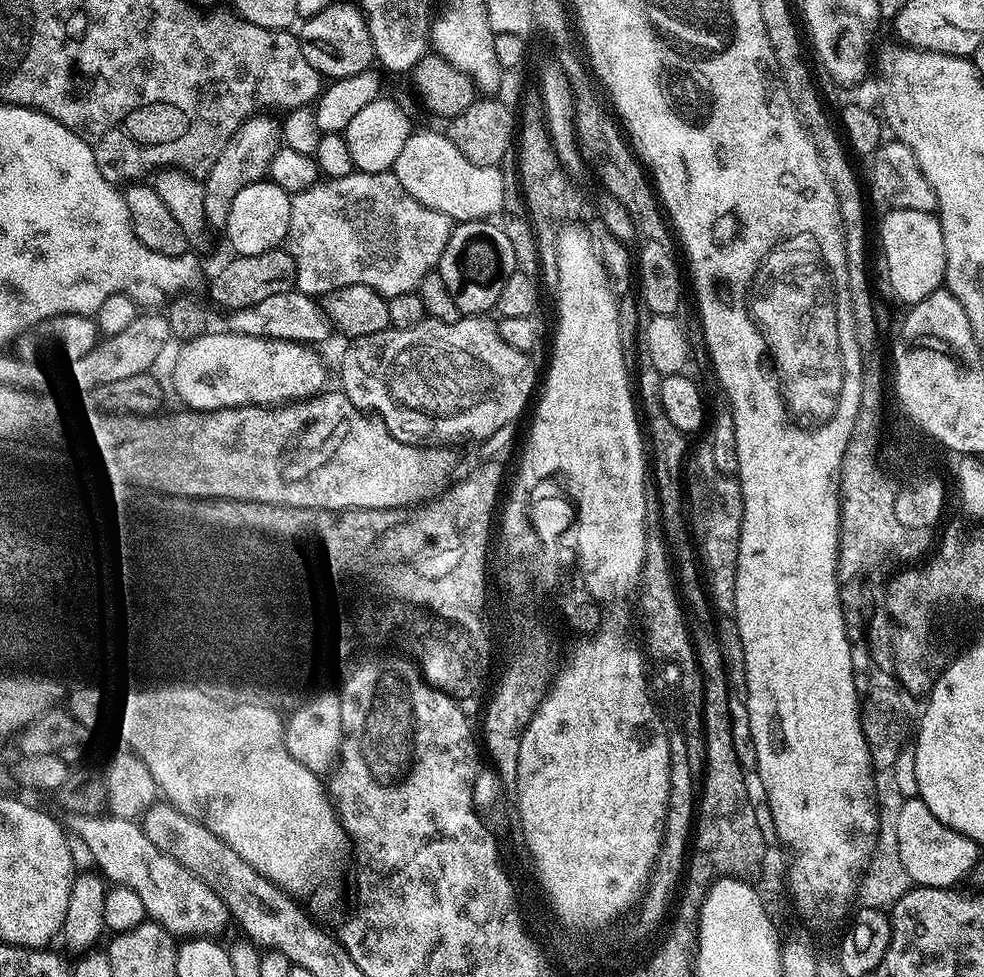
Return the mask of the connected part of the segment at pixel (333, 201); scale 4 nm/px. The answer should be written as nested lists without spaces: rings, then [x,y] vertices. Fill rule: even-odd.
[[[332,182],[332,188],[319,188],[317,183],[313,184],[305,192],[300,192],[292,196],[290,202],[290,226],[294,230],[294,240],[296,236],[296,248],[291,249],[292,256],[296,260],[296,278],[294,281],[295,287],[301,292],[309,294],[317,294],[316,292],[327,293],[334,288],[342,286],[354,286],[352,280],[360,280],[360,236],[356,236],[356,228],[348,228],[348,220],[344,220],[344,216],[340,216],[340,204],[344,204],[344,200],[340,200],[340,192],[336,192],[336,184]]]

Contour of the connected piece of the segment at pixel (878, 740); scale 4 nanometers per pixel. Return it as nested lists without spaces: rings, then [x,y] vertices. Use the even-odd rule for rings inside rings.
[[[876,668],[869,671],[868,686],[860,713],[860,723],[863,726],[863,736],[867,740],[872,765],[877,771],[884,772],[892,768],[897,753],[907,745],[922,712],[917,697],[903,689],[893,673],[886,672]]]

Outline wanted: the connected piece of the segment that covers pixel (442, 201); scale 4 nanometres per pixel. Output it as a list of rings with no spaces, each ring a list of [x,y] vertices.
[[[413,131],[394,165],[394,173],[409,196],[430,210],[448,216],[452,222],[484,222],[492,218],[504,204],[504,176],[500,170],[496,166],[470,162],[470,158],[466,158],[462,150],[458,150],[458,146],[443,131]]]

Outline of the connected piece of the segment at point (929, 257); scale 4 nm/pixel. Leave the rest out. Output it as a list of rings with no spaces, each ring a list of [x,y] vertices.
[[[893,208],[883,213],[880,220],[880,252],[884,255],[884,276],[888,279],[888,288],[904,303],[911,306],[922,302],[931,292],[944,284],[946,270],[946,246],[942,238],[939,219],[933,213],[922,210],[898,210]]]

